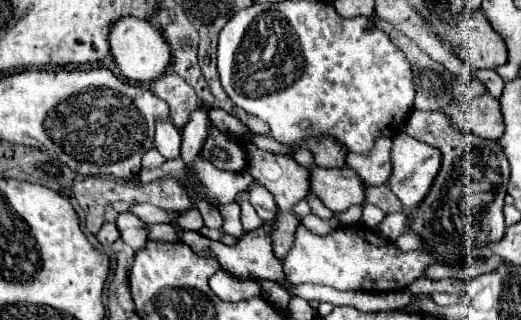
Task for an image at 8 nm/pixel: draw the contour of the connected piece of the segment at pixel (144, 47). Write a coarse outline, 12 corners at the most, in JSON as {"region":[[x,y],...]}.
{"region":[[118,19],[108,43],[120,73],[154,81],[168,43],[144,19]]}

